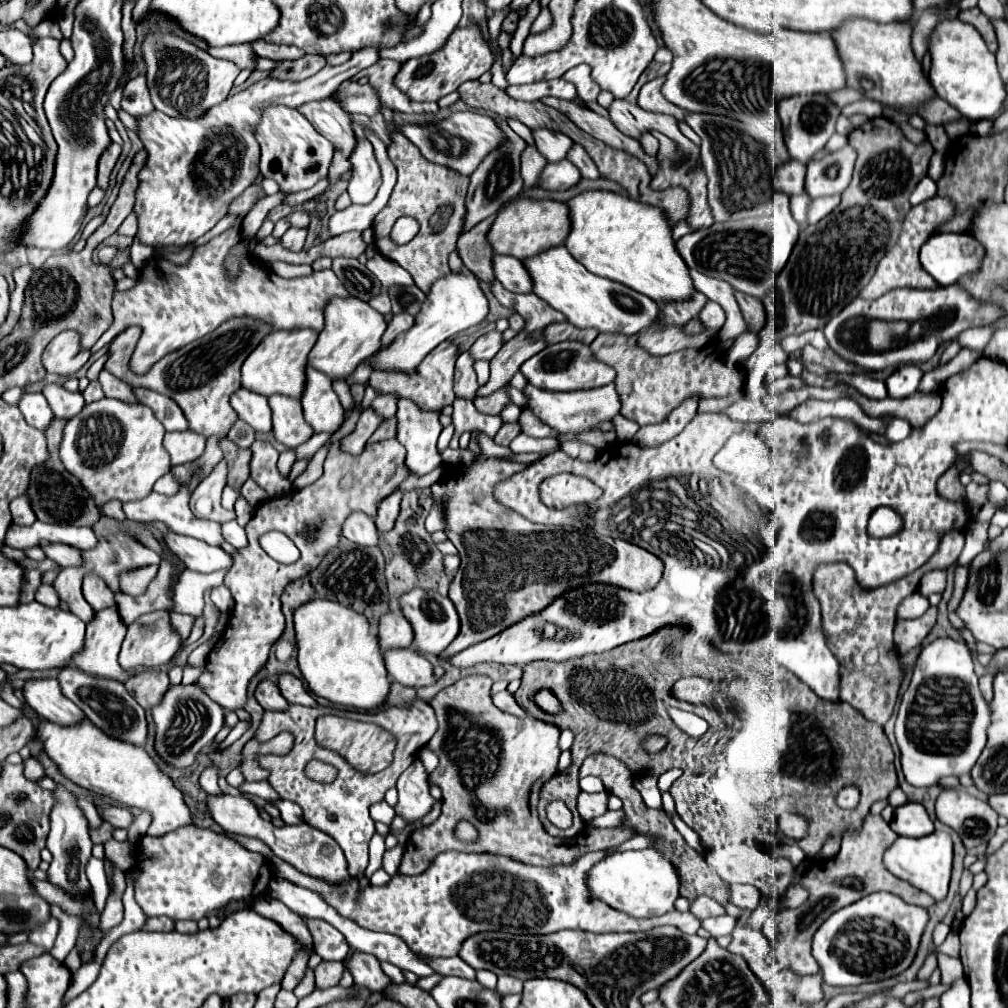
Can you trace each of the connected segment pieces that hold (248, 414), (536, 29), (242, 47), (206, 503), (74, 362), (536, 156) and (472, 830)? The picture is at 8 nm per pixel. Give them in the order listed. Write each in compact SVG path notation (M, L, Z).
M241 388L233 394L231 406L239 414L239 418L245 420L255 432L271 432L271 408L265 396Z
M543 8L543 10L541 10L541 14L537 16L537 20L535 20L535 22L533 22L533 26L531 26L531 34L541 34L541 32L549 30L549 28L551 28L551 24L553 24L551 10L549 10L549 8Z
M235 44L235 46L223 46L223 48L209 48L209 54L215 58L233 60L239 68L255 68L253 64L253 50L249 50L249 44Z
M223 458L215 470L195 488L191 494L191 510L193 512L211 512L211 520L227 522L236 518L234 511L221 508L221 490L227 478L227 461Z
M65 330L57 334L43 352L43 366L47 372L69 378L73 376L87 360L89 352L79 346L79 334Z
M527 146L523 150L523 154L521 154L521 176L523 176L527 190L531 190L539 184L539 178L541 178L545 164L547 164L547 160L537 152L535 146Z
M461 820L455 826L455 838L461 842L475 842L479 838L479 830L469 820Z

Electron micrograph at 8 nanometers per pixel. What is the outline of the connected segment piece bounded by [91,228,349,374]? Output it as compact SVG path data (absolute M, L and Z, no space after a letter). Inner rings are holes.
M231 228L221 236L199 246L187 266L175 266L163 258L153 256L143 268L143 278L135 288L127 292L115 292L113 296L113 326L97 340L91 354L107 346L119 332L127 326L141 326L143 334L130 360L130 369L135 374L145 374L157 360L165 354L179 350L181 346L203 338L213 332L219 324L233 316L253 316L261 318L277 330L297 330L311 328L321 332L325 326L325 306L331 298L347 298L349 292L341 286L333 270L313 272L305 278L285 280L273 272L259 270L255 260L249 258L241 264L241 274L237 280L229 280L223 270L225 254L241 238L241 228Z

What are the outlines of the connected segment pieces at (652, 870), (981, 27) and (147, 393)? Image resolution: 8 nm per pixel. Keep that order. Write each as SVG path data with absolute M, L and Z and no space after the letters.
M635 850L613 854L589 870L589 890L595 898L601 898L609 906L637 918L661 916L671 912L679 898L679 874L673 862L659 850Z
M969 8L969 10L961 10L959 12L959 20L967 22L971 26L975 26L979 30L979 34L983 36L983 40L987 42L989 50L995 52L997 50L997 40L995 40L995 30L989 22L989 18L979 10L979 8Z
M133 388L133 394L137 396L137 400L141 404L149 406L155 412L155 416L159 418L159 422L165 426L167 432L187 430L185 416L181 414L181 408L177 406L177 402L173 402L173 398L169 398L165 394L157 394L147 388Z

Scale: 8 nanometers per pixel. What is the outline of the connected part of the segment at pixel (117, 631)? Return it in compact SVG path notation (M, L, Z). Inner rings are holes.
M117 606L97 610L93 620L87 622L85 650L73 658L73 664L87 674L125 682L129 674L117 662L125 630L127 628L117 612Z

